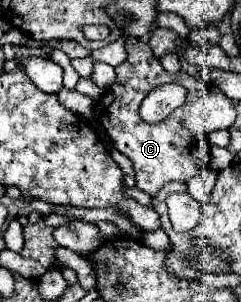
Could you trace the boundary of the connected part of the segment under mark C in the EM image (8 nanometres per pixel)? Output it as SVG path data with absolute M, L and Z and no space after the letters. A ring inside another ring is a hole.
M125 42L125 50L127 50L127 60L115 68L115 82L111 84L111 88L105 90L105 94L95 104L95 114L103 124L103 128L107 130L109 138L113 140L113 146L133 162L137 188L147 192L149 196L155 196L167 182L171 180L189 182L203 168L209 168L209 160L211 160L209 140L205 136L201 138L201 136L193 136L191 132L185 132L181 124L189 106L201 96L201 92L207 86L203 80L193 78L187 72L169 74L161 66L159 58L153 54L149 44L145 42L129 42L129 44ZM163 84L185 86L185 90L189 90L187 100L169 118L161 120L159 124L147 124L139 116L139 106L151 90Z

